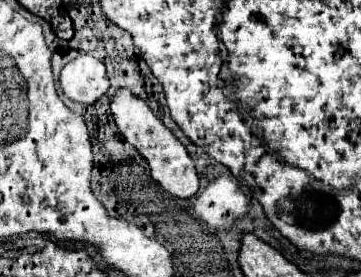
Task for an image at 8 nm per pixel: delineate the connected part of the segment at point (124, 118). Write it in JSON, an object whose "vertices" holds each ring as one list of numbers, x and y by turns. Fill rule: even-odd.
{"vertices":[[119,88,117,94,111,98,111,112,123,138,129,144,133,144,139,150,139,154,149,162,153,180,159,182,163,190,167,190,177,198,195,196,195,192,199,190,199,178,191,156,187,154,185,146,171,134,171,130,165,128,163,122,149,110,149,106,139,96,135,96,129,88]]}

